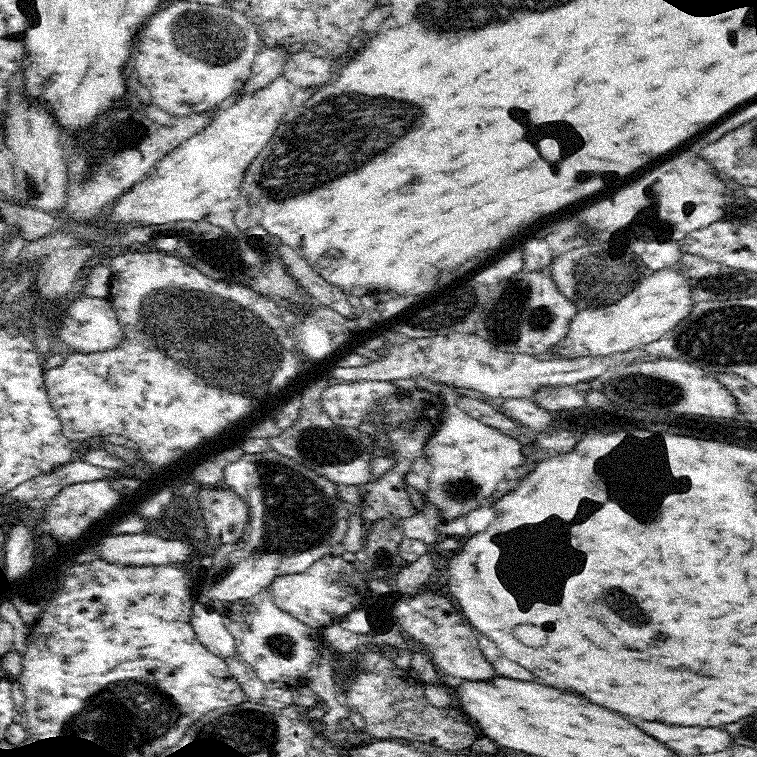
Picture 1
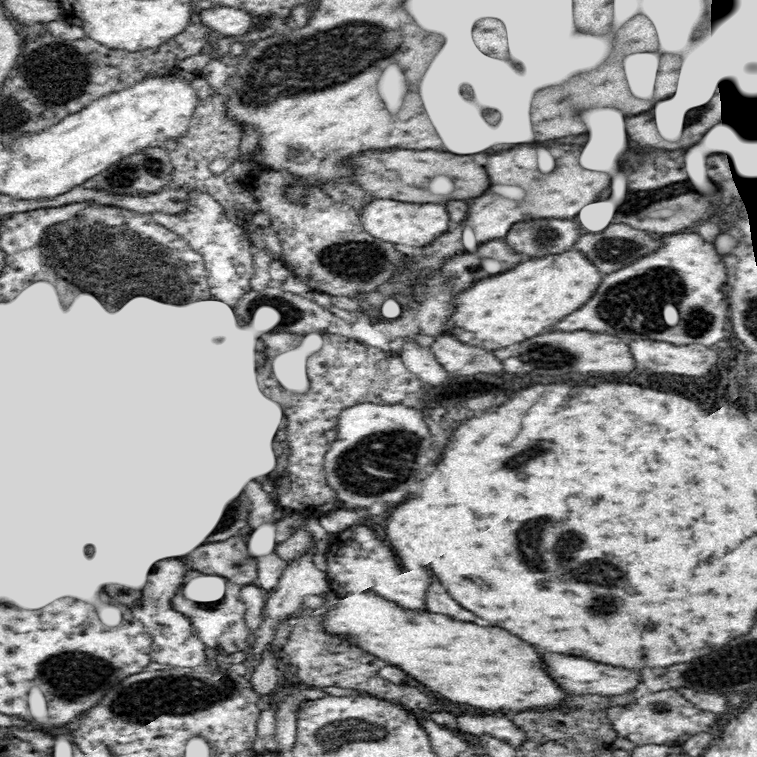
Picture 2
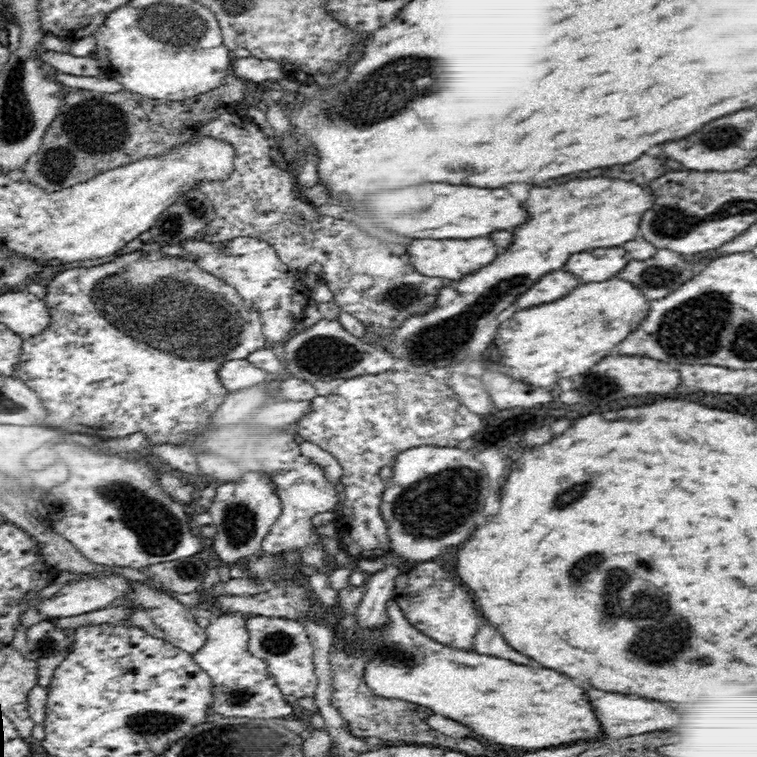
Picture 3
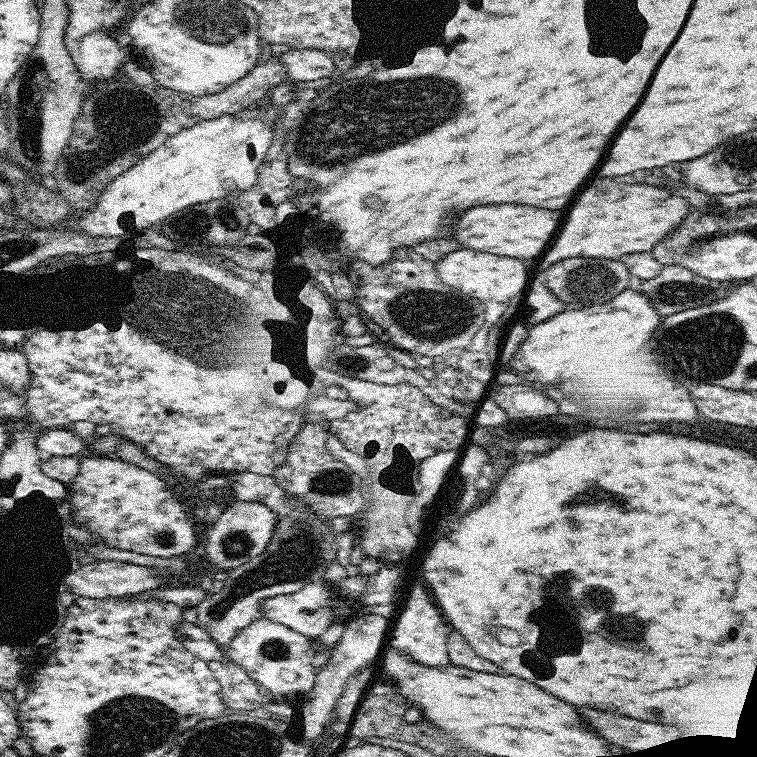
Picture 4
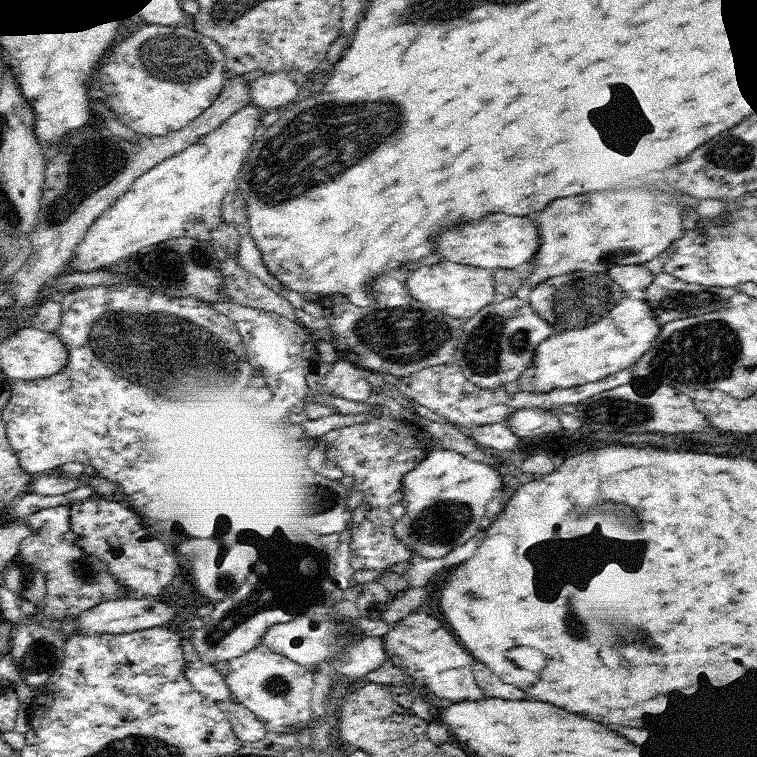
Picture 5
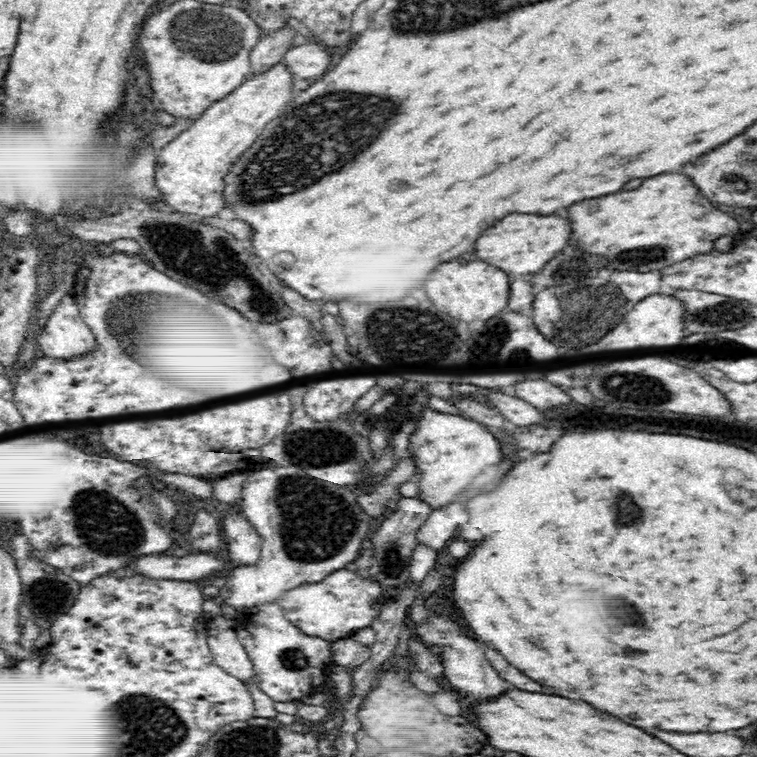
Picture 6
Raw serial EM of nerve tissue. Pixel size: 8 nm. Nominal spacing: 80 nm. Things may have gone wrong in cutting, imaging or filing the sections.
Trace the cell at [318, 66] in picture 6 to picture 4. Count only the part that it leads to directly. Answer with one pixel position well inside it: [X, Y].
[306, 65]

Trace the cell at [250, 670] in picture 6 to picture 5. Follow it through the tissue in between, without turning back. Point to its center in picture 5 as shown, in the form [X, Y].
[210, 681]

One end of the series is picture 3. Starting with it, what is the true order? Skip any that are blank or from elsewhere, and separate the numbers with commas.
3, 2, 4, 5, 1, 6

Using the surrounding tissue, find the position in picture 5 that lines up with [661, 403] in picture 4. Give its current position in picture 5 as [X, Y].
[656, 411]

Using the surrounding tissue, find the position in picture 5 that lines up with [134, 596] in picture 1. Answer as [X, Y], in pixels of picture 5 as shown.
[135, 658]

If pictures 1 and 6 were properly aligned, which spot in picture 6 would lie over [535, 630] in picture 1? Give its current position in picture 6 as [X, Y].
[540, 636]

